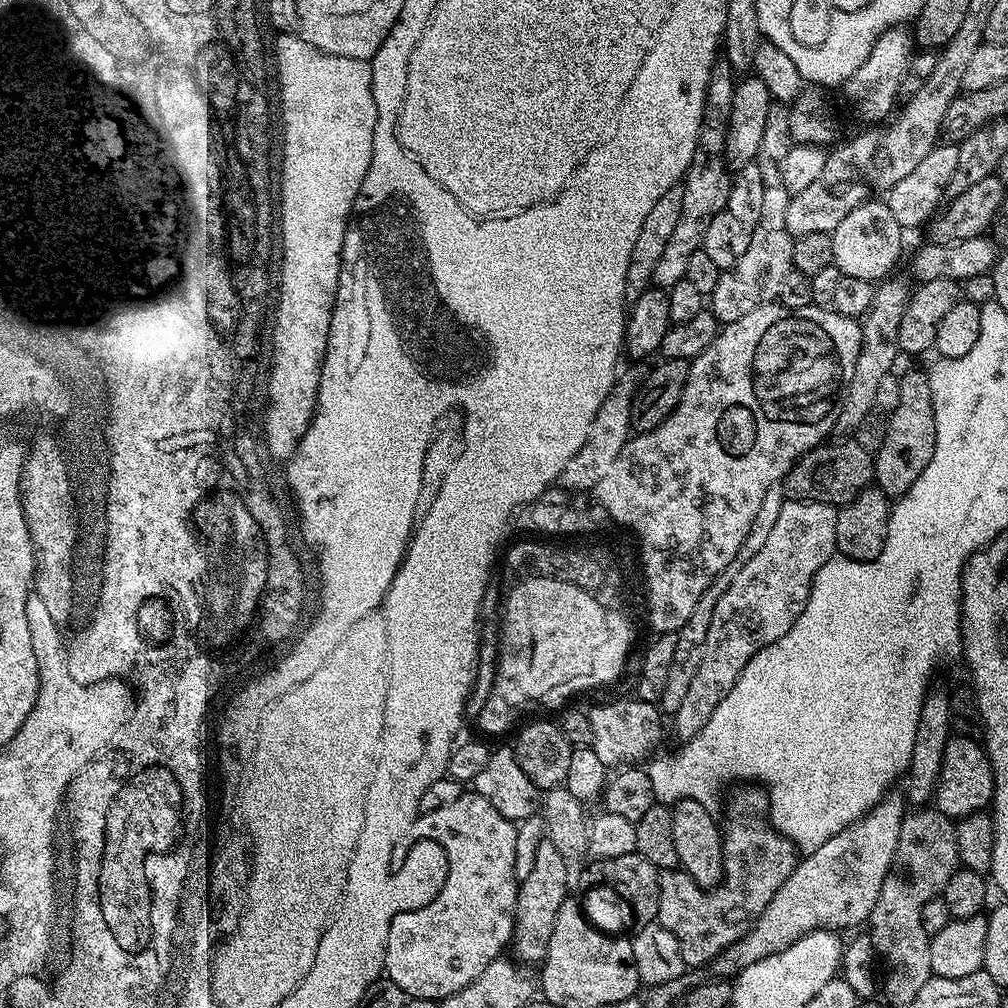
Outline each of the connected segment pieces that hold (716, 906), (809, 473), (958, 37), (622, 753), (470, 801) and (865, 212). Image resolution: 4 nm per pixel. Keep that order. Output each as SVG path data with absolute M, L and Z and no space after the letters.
M744 782L733 787L728 796L728 809L724 816L728 819L728 828L723 829L724 838L724 879L714 888L700 888L694 878L690 878L683 870L664 870L660 872L658 882L658 914L656 920L674 938L678 938L678 946L682 950L685 965L692 970L703 969L703 964L711 965L717 956L734 942L747 934L756 923L756 919L770 906L770 900L790 878L790 874L798 863L798 849L791 844L777 828L772 827L768 815L768 794L763 787L752 782Z
M855 438L837 439L837 444L821 442L805 456L796 459L796 465L784 475L782 487L790 500L813 500L823 504L843 506L850 503L874 480L874 456Z
M968 8L958 31L939 51L940 56L922 86L911 96L902 112L900 114L898 112L895 119L887 125L888 133L884 132L880 137L879 151L870 172L870 184L873 189L876 187L880 191L877 193L887 194L894 186L898 186L898 182L902 182L926 158L926 155L930 154L930 150L936 147L945 114L951 102L961 93L965 69L975 51L985 43L988 14L987 8L984 8L984 12Z
M639 698L612 700L609 704L596 704L587 709L590 730L594 730L591 747L605 766L632 766L660 740L664 732L664 720L659 707Z
M468 790L465 796L456 796L449 804L444 804L441 808L434 809L433 812L427 812L425 811L417 816L410 826L410 830L406 830L406 834L398 842L396 853L392 856L392 863L397 877L416 876L418 883L429 884L432 888L440 887L440 889L437 890L436 897L433 900L428 900L425 904L420 904L417 908L410 909L409 912L404 912L404 910L397 911L395 918L390 922L390 934L386 942L384 972L387 979L392 980L402 989L405 997L411 999L430 999L439 1002L446 999L450 994L470 986L470 982L474 982L474 978L478 978L478 974L482 974L482 970L486 970L486 966L490 966L490 962L501 959L503 952L500 951L503 948L505 951L509 947L512 938L512 921L516 918L516 890L518 887L518 881L514 874L516 824L511 820L502 818L502 814L498 814L498 810L494 810L494 806L490 806L490 802L486 802L486 798L482 798L475 790Z
M883 199L865 200L856 209L850 211L850 214L838 223L837 228L830 235L834 242L832 262L841 276L850 278L883 281L892 272L891 268L899 262L900 251L904 248L905 233L901 229L898 218L890 214L890 206Z

